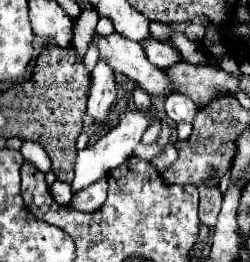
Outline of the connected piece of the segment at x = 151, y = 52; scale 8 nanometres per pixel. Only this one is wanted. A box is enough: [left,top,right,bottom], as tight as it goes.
[145,41,183,67]

